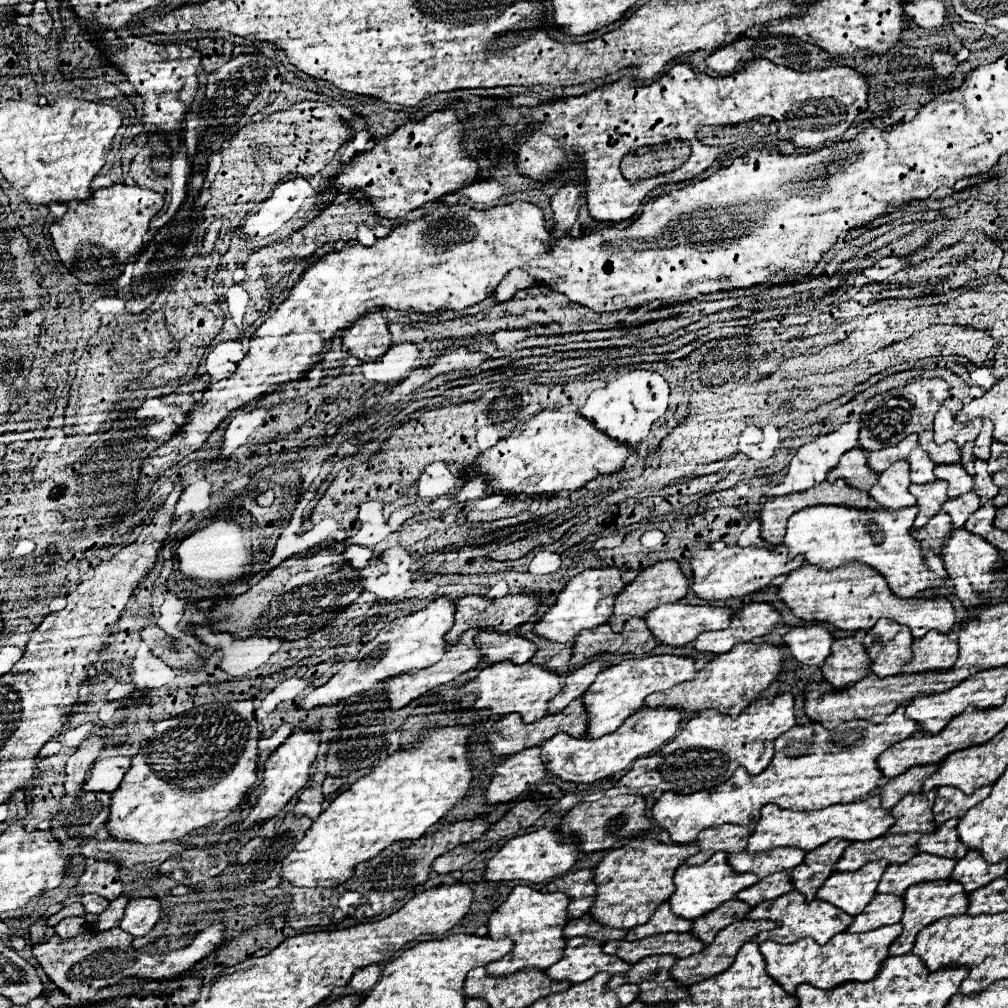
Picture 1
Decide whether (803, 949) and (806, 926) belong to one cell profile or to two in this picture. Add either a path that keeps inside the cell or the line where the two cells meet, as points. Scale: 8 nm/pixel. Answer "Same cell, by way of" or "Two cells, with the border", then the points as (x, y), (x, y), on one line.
Two cells, with the border (758, 944), (766, 940), (789, 944), (802, 938), (811, 938), (819, 945), (825, 945), (835, 935), (847, 930)

